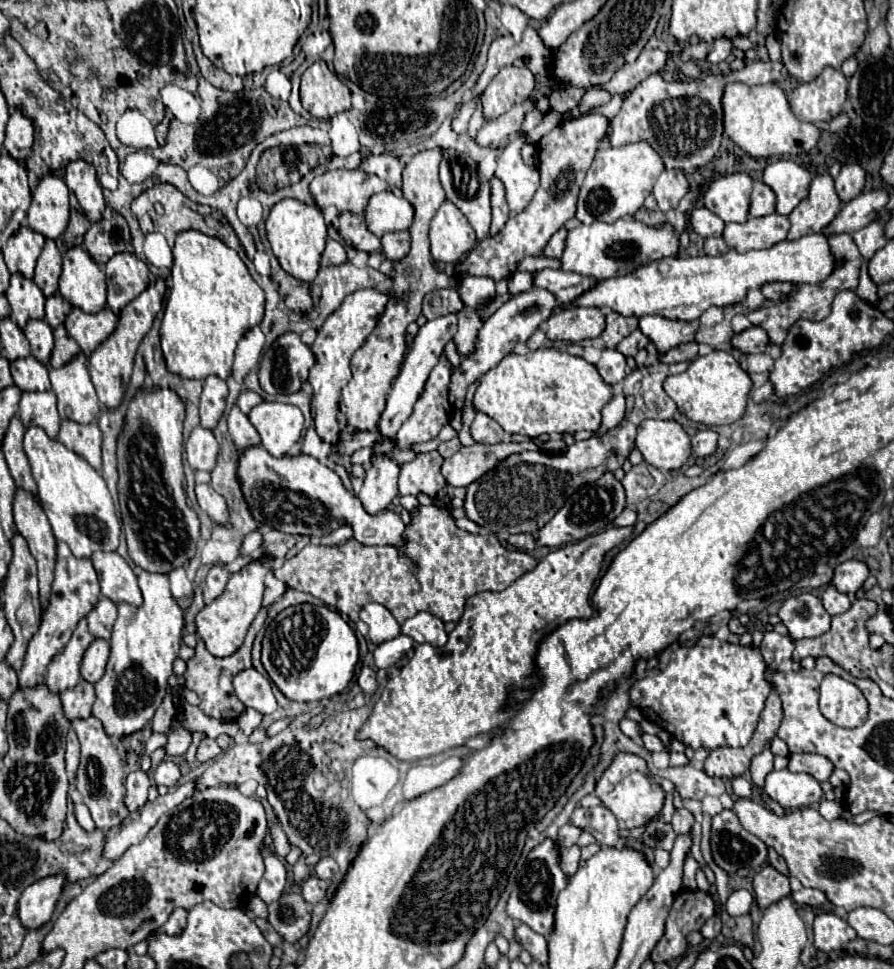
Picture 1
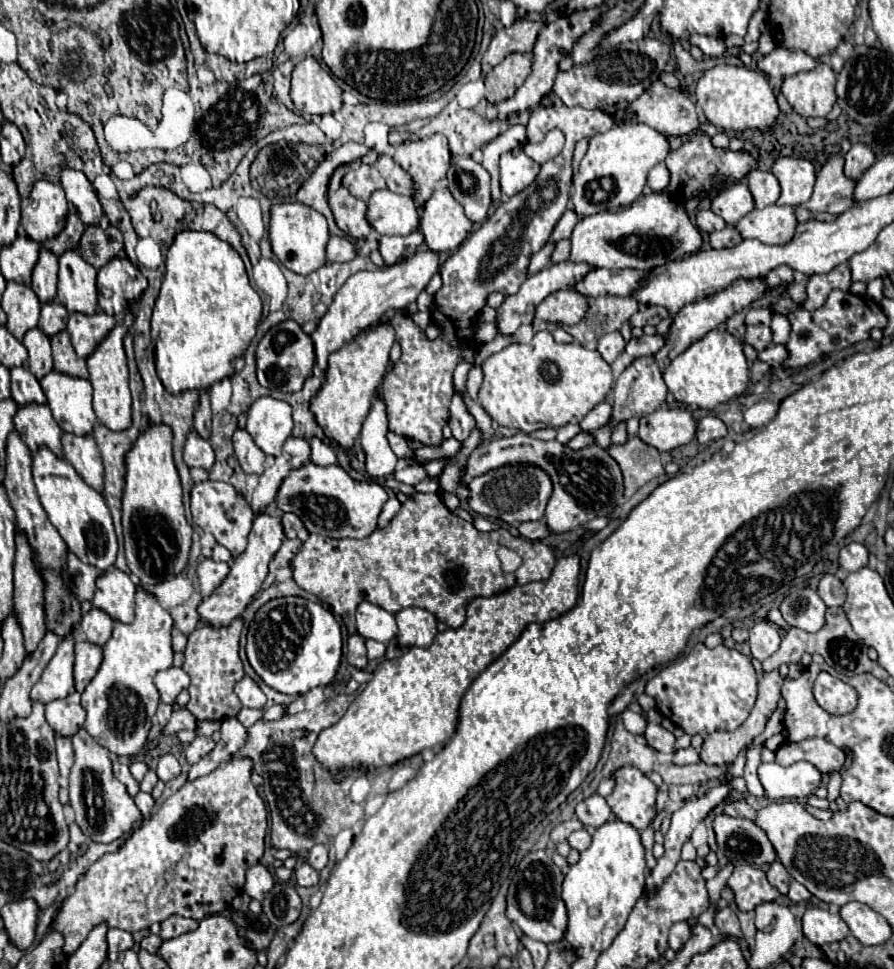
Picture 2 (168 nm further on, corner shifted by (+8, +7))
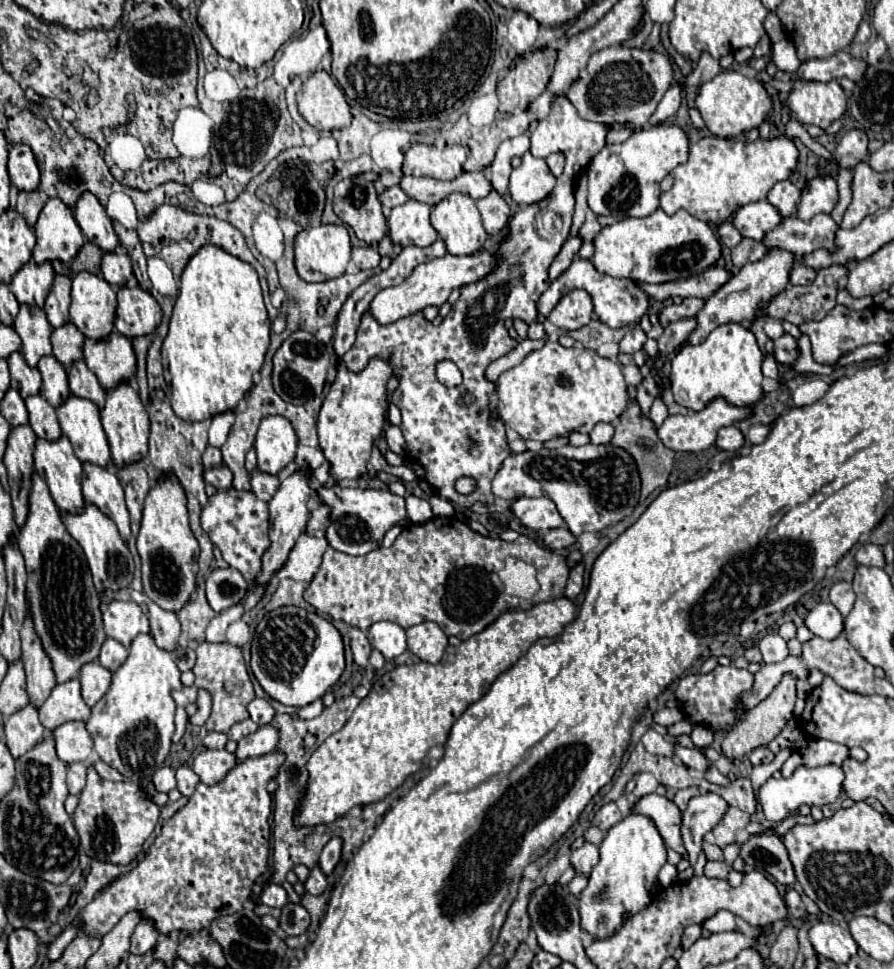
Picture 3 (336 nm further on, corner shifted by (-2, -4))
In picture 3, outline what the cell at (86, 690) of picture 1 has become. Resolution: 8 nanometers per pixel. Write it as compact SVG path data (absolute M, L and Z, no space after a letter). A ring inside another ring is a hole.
M65 722L53 730L57 756L65 762L85 762L93 754L93 738L87 734L85 722Z

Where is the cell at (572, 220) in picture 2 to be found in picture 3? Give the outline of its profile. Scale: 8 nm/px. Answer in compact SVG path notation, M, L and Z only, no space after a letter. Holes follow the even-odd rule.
M589 210L589 212L587 212L587 220L585 220L585 224L581 226L581 230L579 230L579 238L581 238L583 242L591 242L591 240L597 236L599 230L601 230L601 226L599 226L595 214Z

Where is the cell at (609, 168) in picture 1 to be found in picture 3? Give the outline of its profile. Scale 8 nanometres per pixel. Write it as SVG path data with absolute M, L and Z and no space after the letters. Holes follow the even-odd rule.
M649 126L633 132L621 144L605 146L587 166L589 208L597 216L643 218L659 206L659 184L679 164L687 160L687 136L679 126Z

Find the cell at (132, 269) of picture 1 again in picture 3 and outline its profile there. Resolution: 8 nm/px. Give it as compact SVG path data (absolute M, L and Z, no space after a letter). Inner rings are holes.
M121 286L117 290L115 328L127 338L145 336L161 322L161 306L141 286Z

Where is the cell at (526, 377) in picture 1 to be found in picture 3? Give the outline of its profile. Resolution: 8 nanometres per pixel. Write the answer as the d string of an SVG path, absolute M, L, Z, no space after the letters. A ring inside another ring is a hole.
M547 340L541 350L533 350L521 364L503 372L495 382L499 394L499 418L523 440L551 440L571 432L591 432L597 422L613 422L627 408L627 384L621 368L595 354L595 366L583 372L577 364L579 350L563 348Z

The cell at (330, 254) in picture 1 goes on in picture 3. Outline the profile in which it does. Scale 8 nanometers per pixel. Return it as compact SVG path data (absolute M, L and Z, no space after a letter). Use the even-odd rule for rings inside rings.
M365 246L365 248L353 248L351 260L357 264L359 270L371 270L371 268L377 268L379 266L381 256L371 246Z

